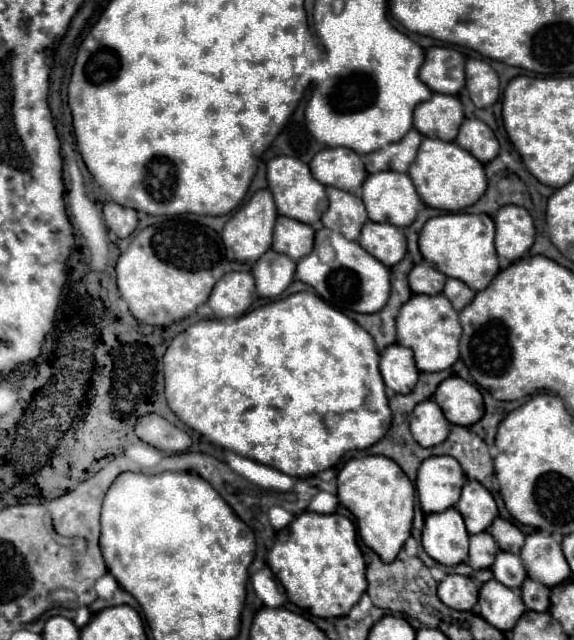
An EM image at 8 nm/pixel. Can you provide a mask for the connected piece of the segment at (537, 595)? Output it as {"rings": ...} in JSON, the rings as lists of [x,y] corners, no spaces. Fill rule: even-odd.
{"rings":[[[527,578],[521,586],[521,598],[527,606],[527,610],[535,612],[545,612],[549,608],[549,588],[545,584],[539,584],[531,578]]]}

